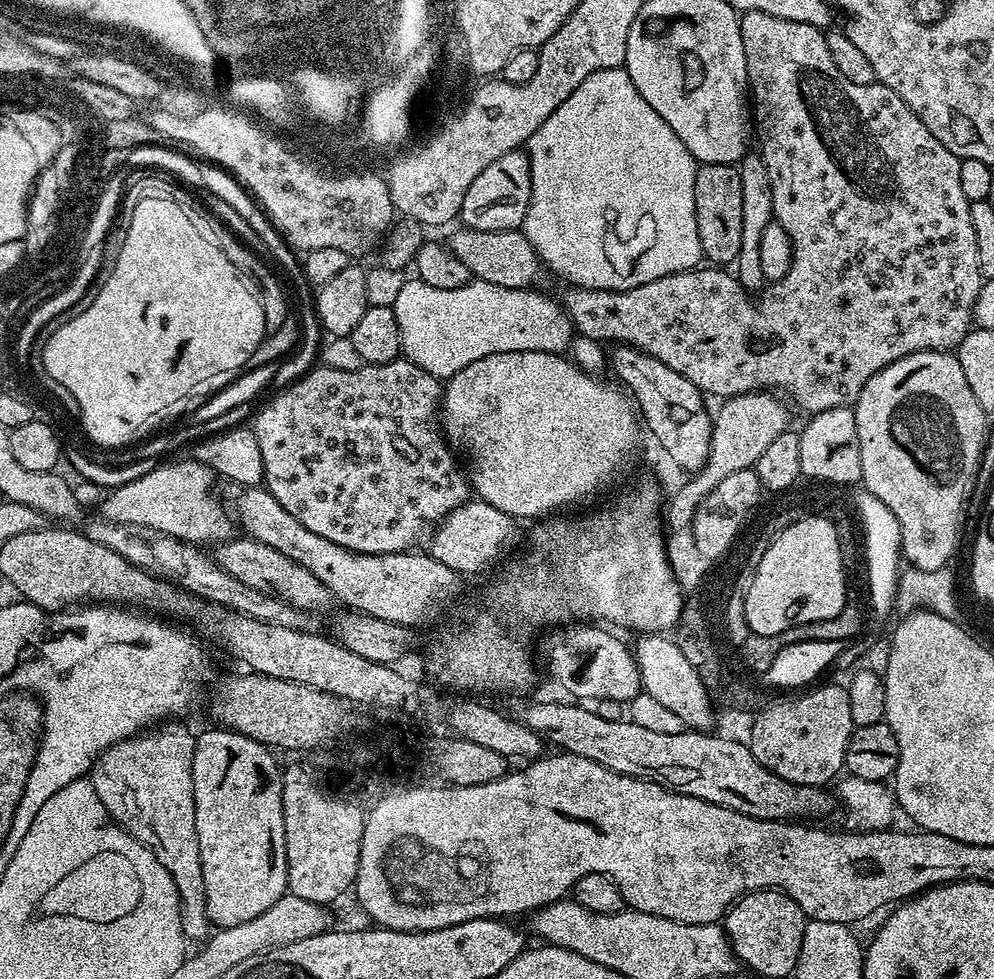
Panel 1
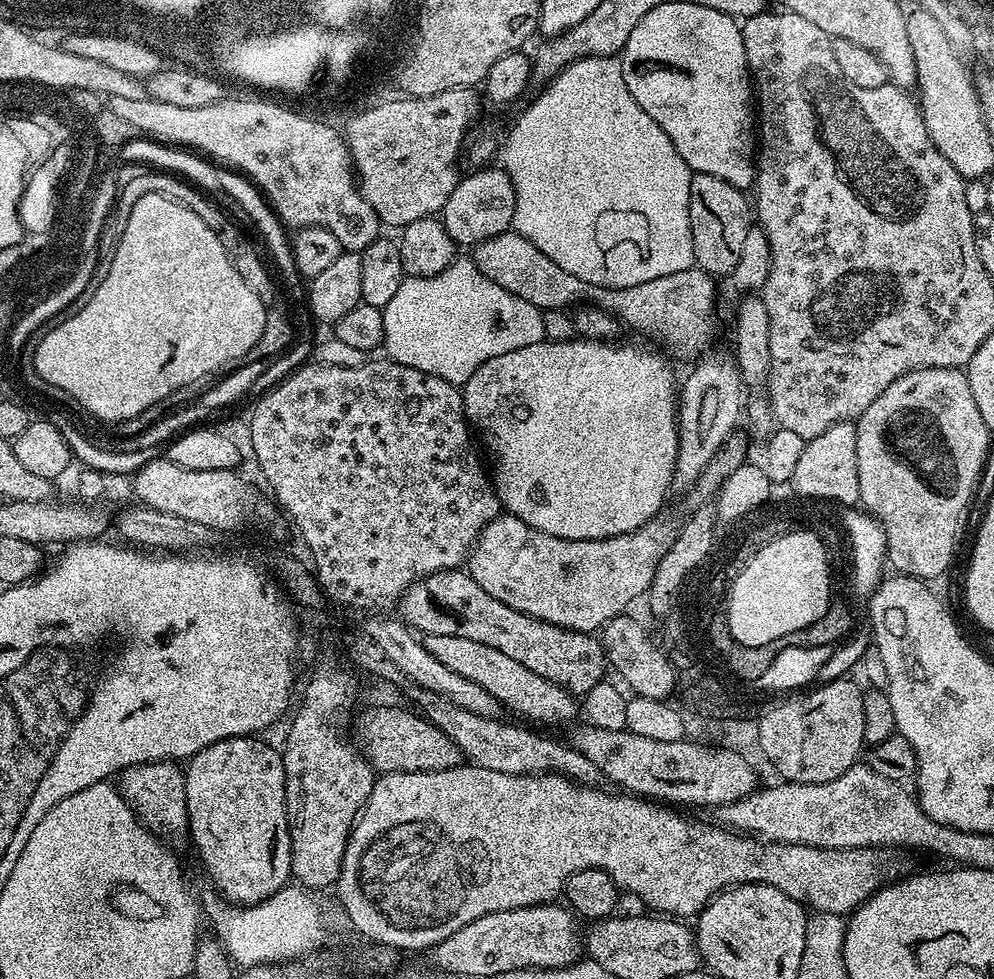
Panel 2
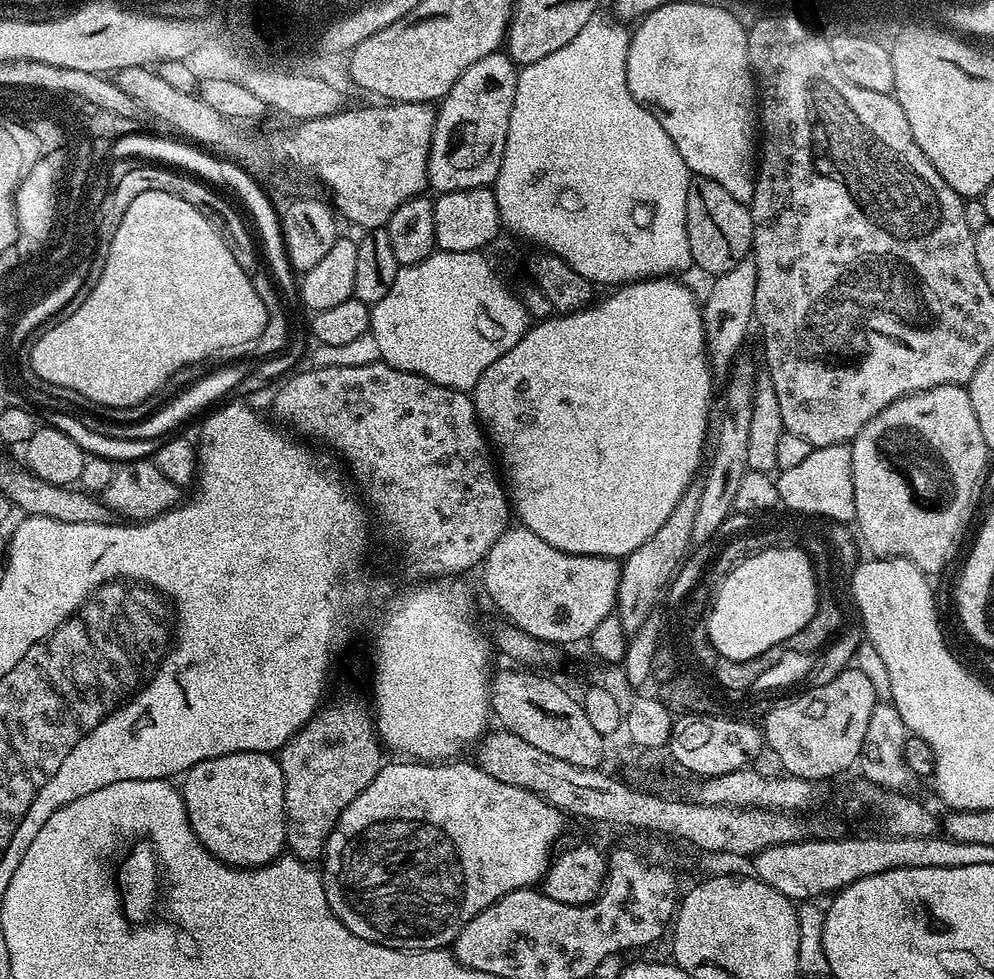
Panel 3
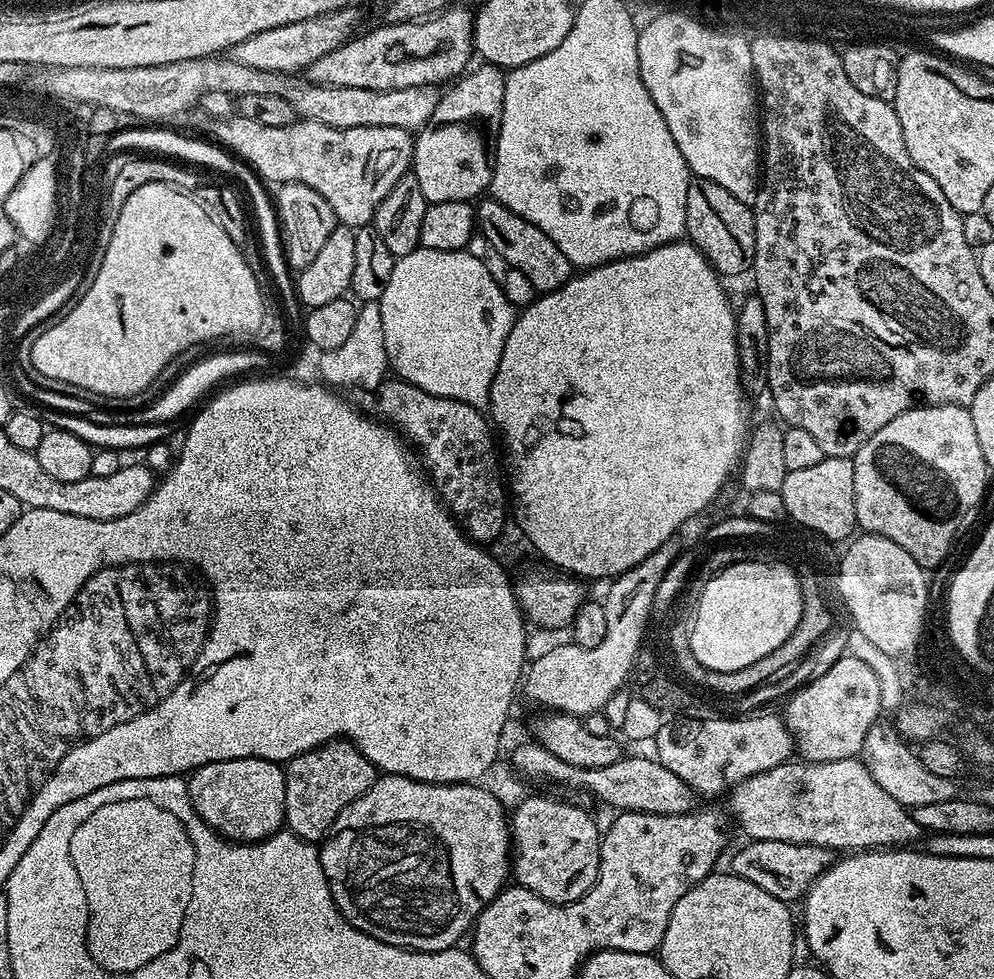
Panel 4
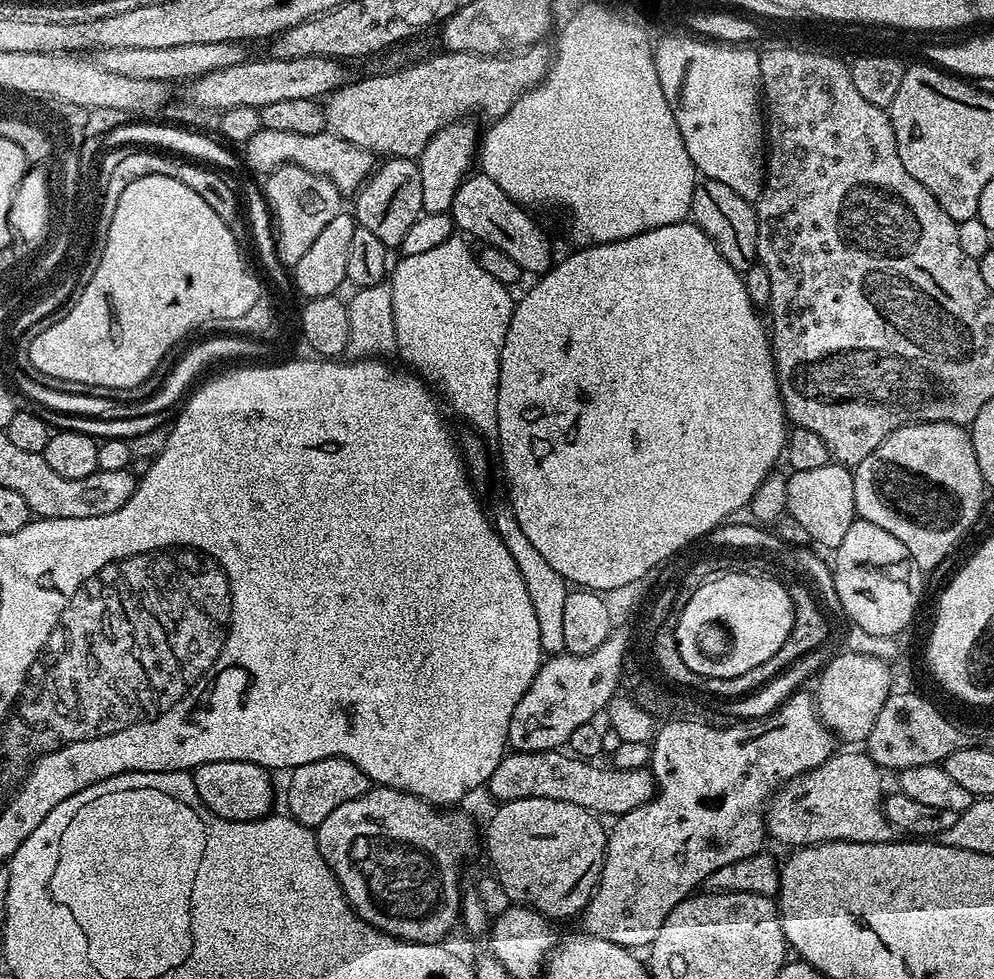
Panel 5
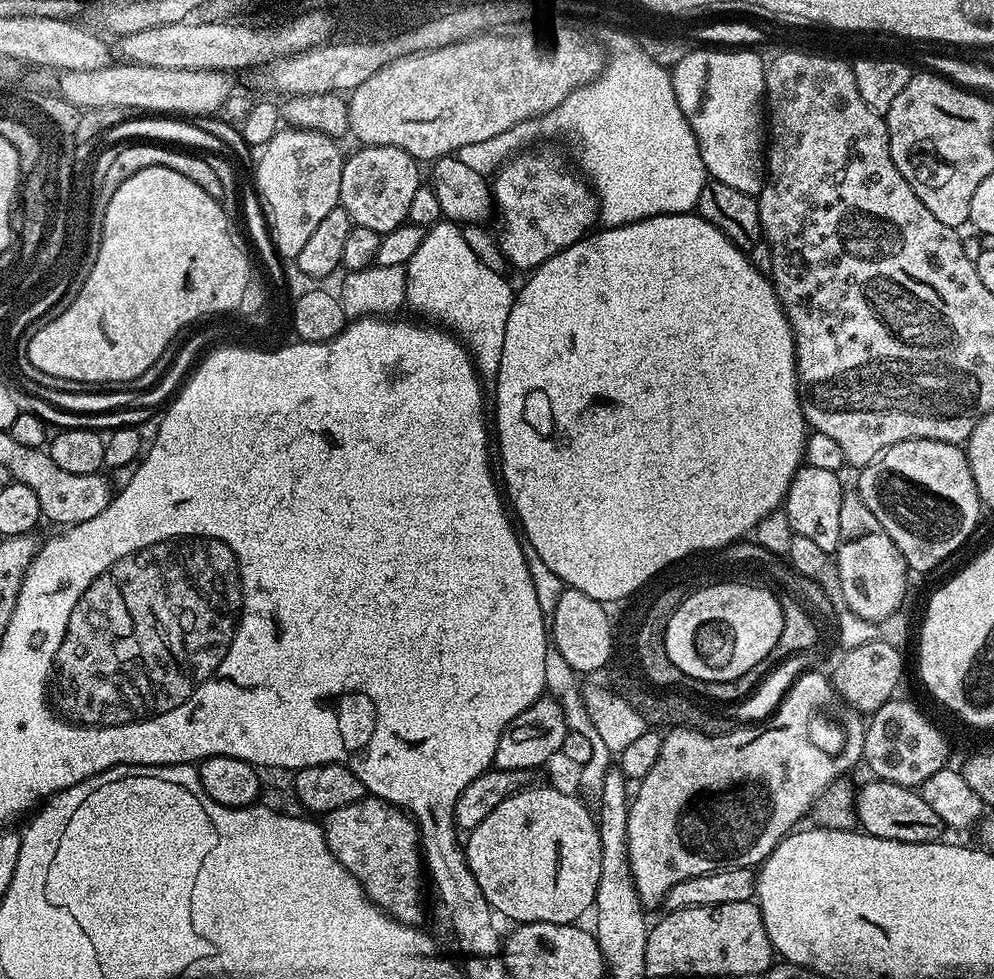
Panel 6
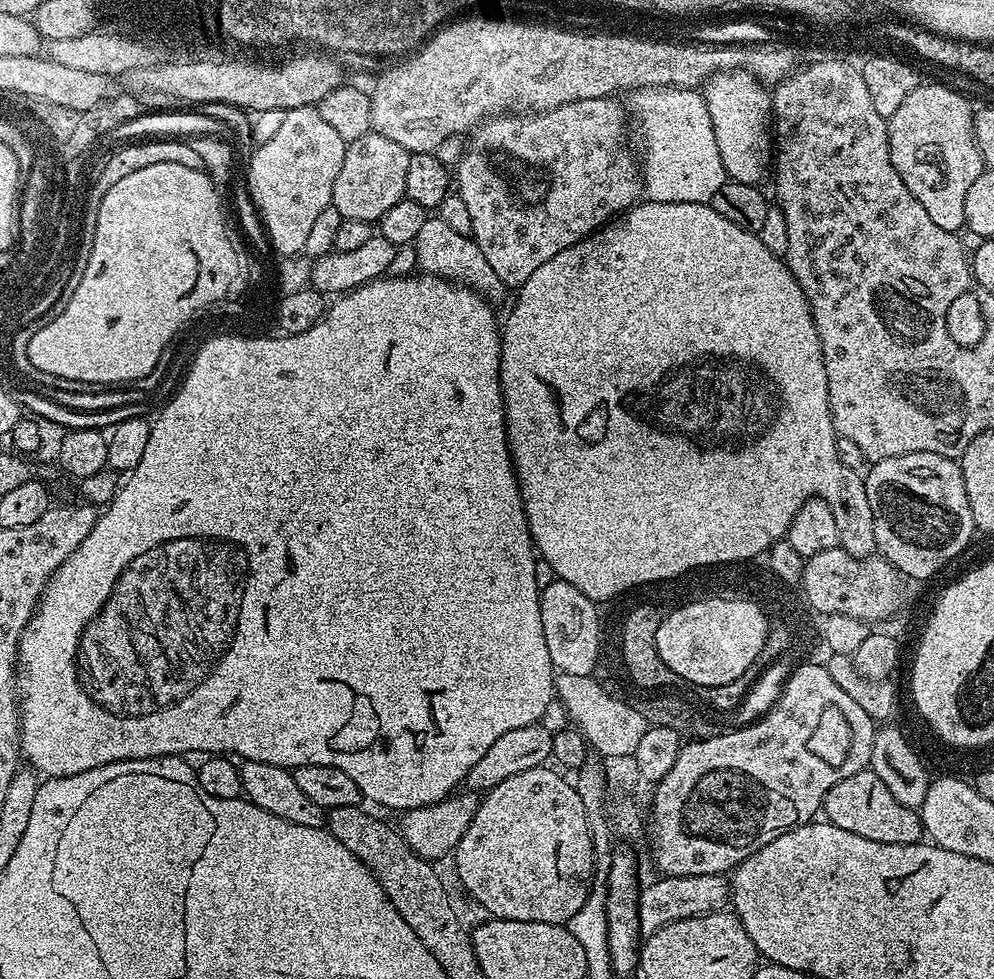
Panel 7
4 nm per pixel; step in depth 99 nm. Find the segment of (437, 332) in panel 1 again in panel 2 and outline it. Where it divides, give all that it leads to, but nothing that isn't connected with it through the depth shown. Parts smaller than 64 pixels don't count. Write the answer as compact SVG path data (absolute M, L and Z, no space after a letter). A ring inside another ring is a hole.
M471 258L453 260L442 274L422 278L409 276L398 286L398 291L382 310L384 314L384 342L382 345L387 359L398 362L402 366L414 366L414 370L422 370L426 374L434 374L446 382L463 386L470 374L482 366L490 358L498 358L498 354L510 354L510 350L522 350L522 346L534 346L545 339L545 313L535 308L530 302L510 294L510 290L502 290L486 274L478 270Z

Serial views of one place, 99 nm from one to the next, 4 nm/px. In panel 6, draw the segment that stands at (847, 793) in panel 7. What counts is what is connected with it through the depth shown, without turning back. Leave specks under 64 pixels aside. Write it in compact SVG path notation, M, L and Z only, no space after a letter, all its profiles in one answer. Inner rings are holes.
M875 778L869 781L869 784L859 785L856 794L856 818L859 827L869 836L911 844L935 844L943 837L940 835L946 832L944 821L917 789Z

